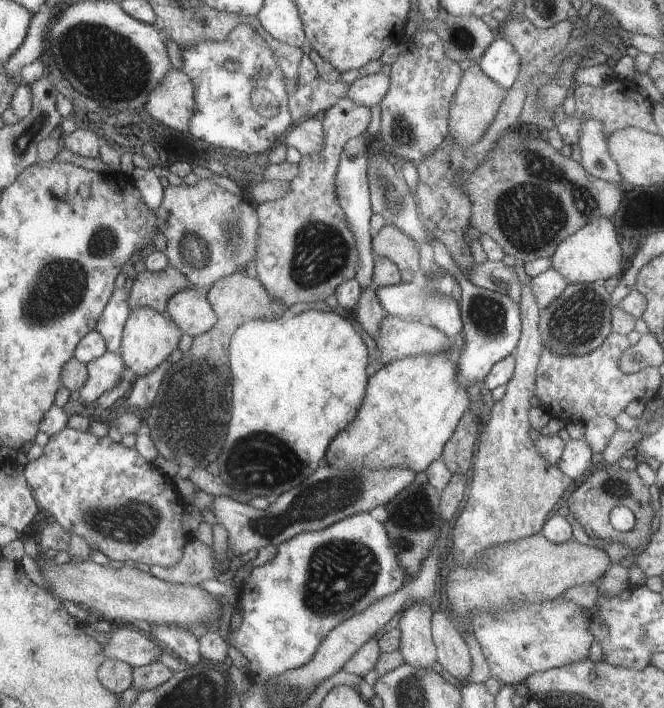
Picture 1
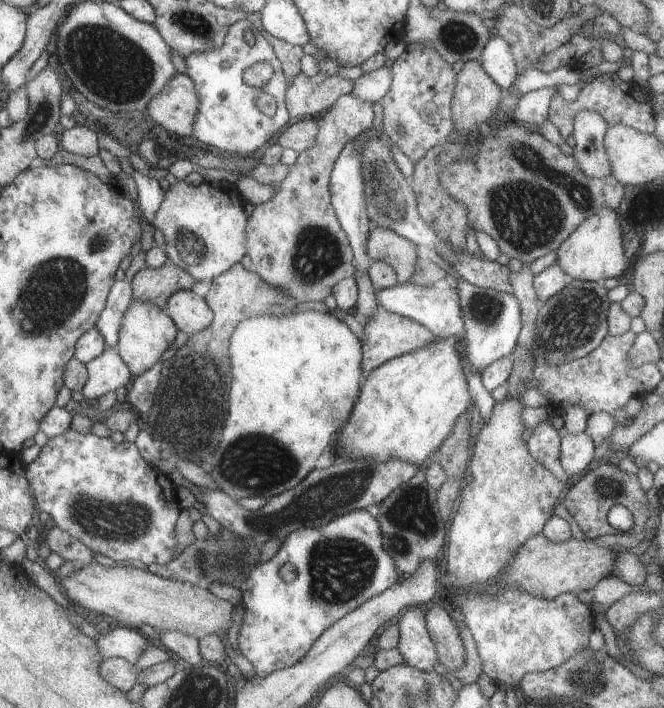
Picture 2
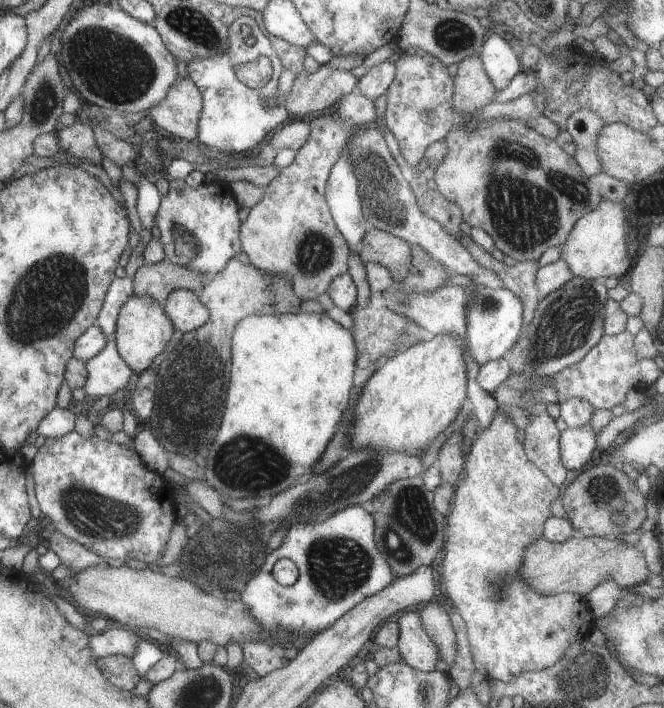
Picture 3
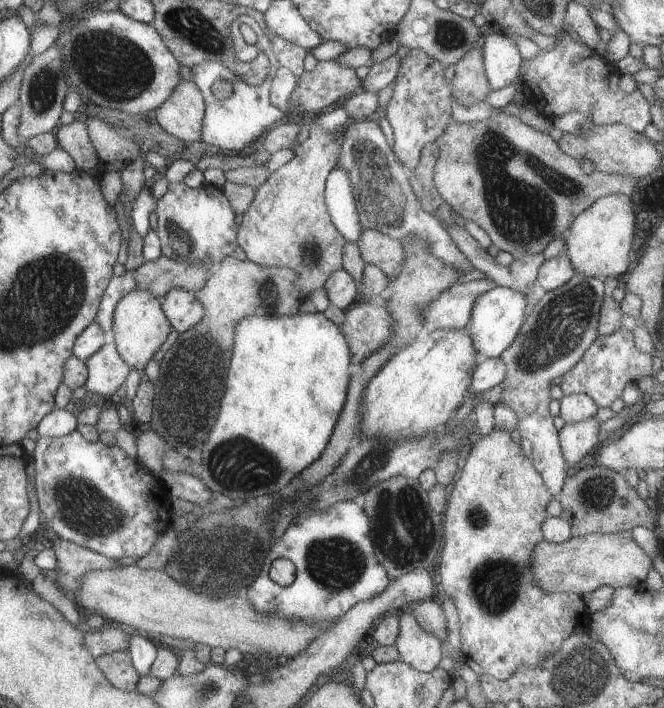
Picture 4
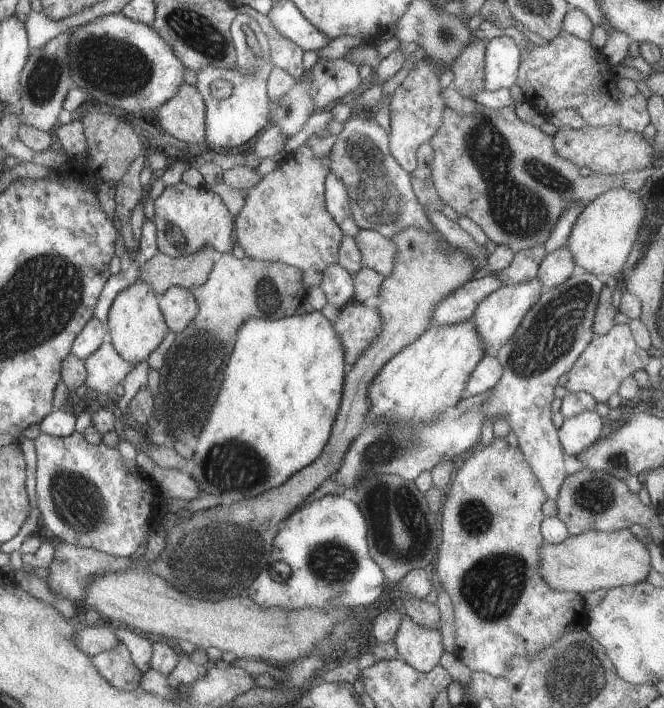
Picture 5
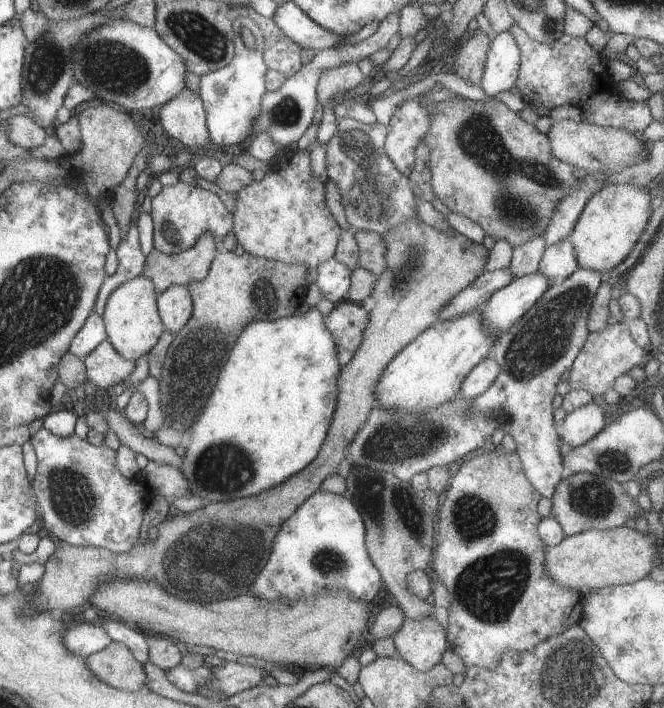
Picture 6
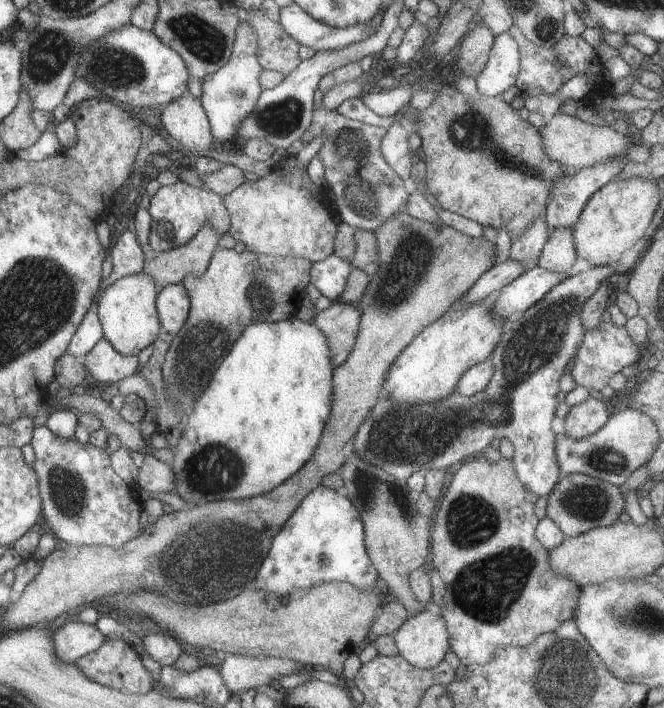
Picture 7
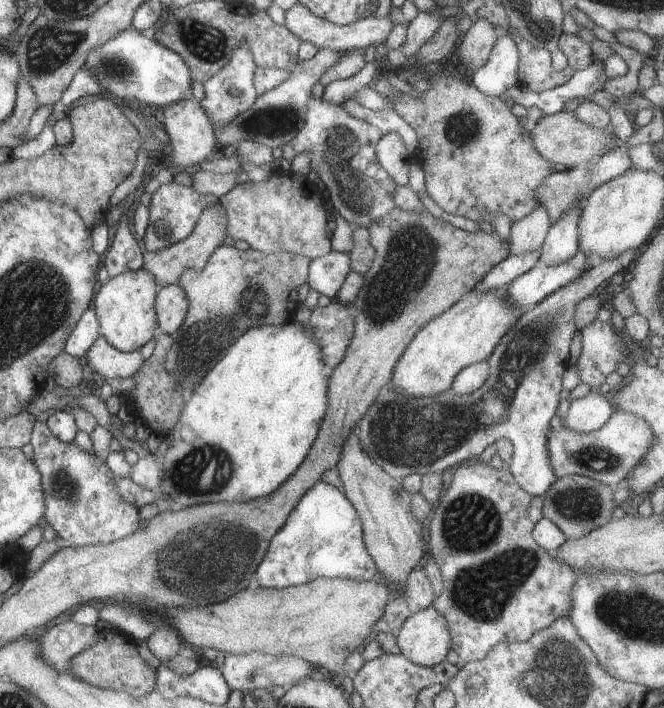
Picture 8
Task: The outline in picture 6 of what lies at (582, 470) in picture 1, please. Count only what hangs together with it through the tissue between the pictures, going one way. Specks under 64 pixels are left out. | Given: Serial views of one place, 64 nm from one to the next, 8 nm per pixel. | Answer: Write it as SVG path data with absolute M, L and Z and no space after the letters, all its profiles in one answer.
M592 401L564 418L562 428L562 442L572 448L578 448L600 434L608 421L608 415Z

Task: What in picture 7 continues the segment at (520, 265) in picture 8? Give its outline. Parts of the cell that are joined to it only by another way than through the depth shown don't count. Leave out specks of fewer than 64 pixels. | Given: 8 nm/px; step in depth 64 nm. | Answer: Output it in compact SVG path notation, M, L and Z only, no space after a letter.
M510 258L504 264L489 268L476 283L473 283L466 295L462 296L462 299L457 302L468 302L468 304L484 302L494 290L504 288L513 280L516 280L524 271L526 271L526 268L520 262L514 262Z

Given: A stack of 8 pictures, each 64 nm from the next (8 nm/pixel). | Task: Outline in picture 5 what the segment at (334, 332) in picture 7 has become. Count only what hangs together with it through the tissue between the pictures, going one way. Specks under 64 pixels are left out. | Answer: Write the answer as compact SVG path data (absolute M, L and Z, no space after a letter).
M352 300L341 308L334 328L345 346L346 366L349 367L366 352L366 348L370 348L370 344L374 344L374 340L378 340L382 316L376 308Z

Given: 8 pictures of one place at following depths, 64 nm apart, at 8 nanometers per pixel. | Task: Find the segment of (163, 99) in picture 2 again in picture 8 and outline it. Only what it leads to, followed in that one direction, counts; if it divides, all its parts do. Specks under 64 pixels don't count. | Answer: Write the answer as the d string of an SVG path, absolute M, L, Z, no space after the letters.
M186 98L165 107L163 111L162 124L172 142L169 165L188 170L188 166L196 166L210 158L210 152L216 148L216 138L214 138L213 123L208 120L209 116L200 104L197 105Z

